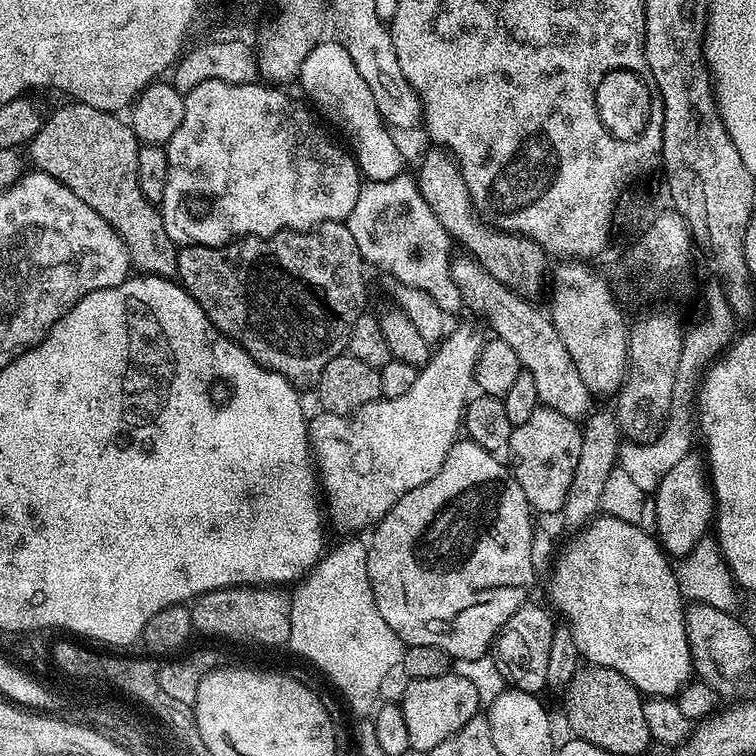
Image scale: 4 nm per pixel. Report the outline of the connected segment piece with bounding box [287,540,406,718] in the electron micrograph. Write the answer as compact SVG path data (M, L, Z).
M360 540L344 541L333 551L331 549L296 587L298 587L296 593L291 593L290 596L292 609L290 610L290 638L287 647L289 649L293 648L302 659L309 660L314 667L321 668L332 679L333 686L344 695L345 702L357 712L357 717L371 717L373 715L372 711L376 708L376 699L380 696L380 687L383 686L384 679L395 668L397 671L401 667L406 645L403 640L398 638L398 634L394 634L394 630L390 630L390 626L386 626L386 618L382 618L382 614L378 611L378 606L374 602L374 590L370 586L370 578L368 577L368 544Z

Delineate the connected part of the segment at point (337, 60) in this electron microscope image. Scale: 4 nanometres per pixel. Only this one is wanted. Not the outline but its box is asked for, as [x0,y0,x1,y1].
[298,39,404,184]

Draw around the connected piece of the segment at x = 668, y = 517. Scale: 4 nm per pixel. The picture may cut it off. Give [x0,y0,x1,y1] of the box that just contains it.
[654,454,714,558]

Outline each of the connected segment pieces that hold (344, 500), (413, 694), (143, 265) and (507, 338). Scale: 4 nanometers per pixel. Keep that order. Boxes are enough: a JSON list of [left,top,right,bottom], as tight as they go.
[[310,324,486,529],[400,674,482,754],[26,102,178,278],[452,258,593,421]]

